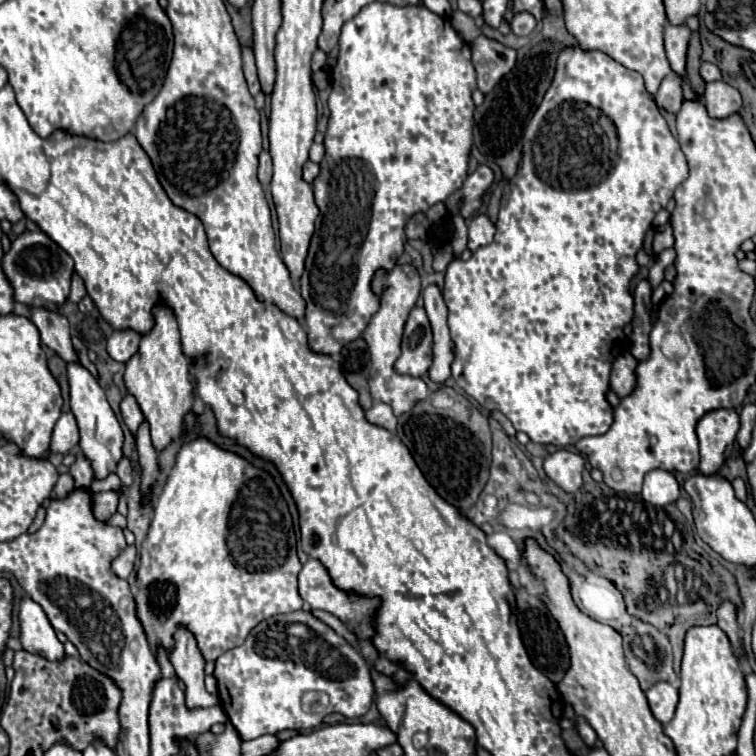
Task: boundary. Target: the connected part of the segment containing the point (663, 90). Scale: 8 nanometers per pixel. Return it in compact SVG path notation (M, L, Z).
M669 73L663 79L663 83L655 95L655 103L659 109L663 109L667 113L677 113L681 109L681 103L683 103L681 79L675 73Z

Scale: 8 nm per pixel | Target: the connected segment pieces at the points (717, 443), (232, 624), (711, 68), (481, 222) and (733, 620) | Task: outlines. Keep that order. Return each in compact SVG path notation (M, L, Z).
M735 409L707 411L697 423L697 437L701 449L699 469L705 475L715 473L733 449L735 433L739 429L739 415Z
M197 439L197 441L187 443L187 445L181 447L175 465L169 471L167 483L163 485L161 495L159 495L159 499L155 503L153 519L149 523L147 537L143 539L141 559L139 561L141 561L139 563L139 571L137 571L139 589L135 593L135 605L137 605L137 617L139 617L141 625L143 625L143 631L147 635L147 641L151 645L153 655L157 655L157 647L163 647L165 653L169 655L171 653L171 645L175 645L175 637L173 637L175 629L179 625L183 625L185 629L191 629L191 633L195 633L195 641L197 641L199 651L203 653L205 661L215 661L225 651L241 645L247 639L249 631L257 623L261 623L263 619L279 615L279 613L291 613L291 611L297 611L297 609L303 607L303 599L297 593L297 575L301 571L301 563L299 563L297 553L295 553L295 533L293 533L291 513L289 513L287 501L283 499L279 487L275 485L275 481L267 473L255 469L245 459L241 459L241 457L229 453L229 451L219 449L215 443L209 443L207 439Z
M703 63L701 65L701 77L705 79L705 83L711 83L711 81L719 81L721 79L721 73L719 73L719 67L713 65L713 63Z
M475 215L469 221L469 251L477 251L483 245L489 245L495 235L495 225L487 215Z
M721 603L717 617L719 617L719 627L729 635L731 641L737 641L737 611L735 611L735 605Z

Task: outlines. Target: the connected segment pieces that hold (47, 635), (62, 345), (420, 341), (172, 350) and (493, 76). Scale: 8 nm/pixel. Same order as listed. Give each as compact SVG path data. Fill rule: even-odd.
M29 597L21 601L21 645L25 651L45 657L49 661L63 661L67 657L63 643L57 639L43 609Z
M31 309L33 313L33 323L39 329L41 341L51 347L65 363L71 361L79 361L73 345L71 345L71 337L69 337L69 323L65 317L51 313L47 309Z
M415 307L405 323L401 355L395 361L395 371L411 377L421 377L431 365L431 327L425 309Z
M157 307L153 313L155 313L155 327L149 335L141 337L139 353L127 363L123 381L127 393L131 393L137 399L137 405L143 411L145 421L149 423L155 451L161 453L163 449L169 447L171 441L183 435L183 421L185 415L191 413L193 409L195 393L189 377L189 361L181 351L179 329L171 309Z
M477 37L471 43L471 61L477 71L477 85L481 93L489 93L503 75L515 65L515 51L499 41Z

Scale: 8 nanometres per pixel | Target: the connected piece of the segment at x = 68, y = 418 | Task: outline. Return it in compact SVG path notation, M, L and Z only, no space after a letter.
M63 413L53 429L51 437L51 453L69 453L79 445L79 429L73 413Z

